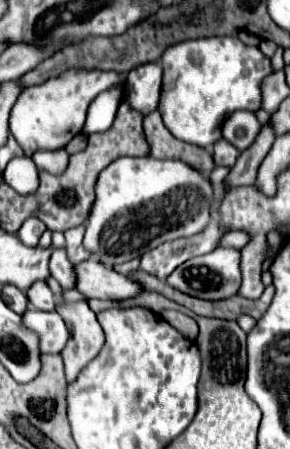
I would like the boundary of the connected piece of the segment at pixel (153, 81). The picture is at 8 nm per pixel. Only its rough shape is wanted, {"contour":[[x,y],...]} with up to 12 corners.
{"contour":[[162,65],[128,73],[124,99],[148,115],[158,107]]}

